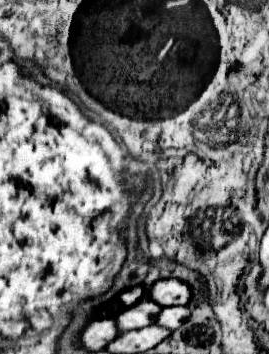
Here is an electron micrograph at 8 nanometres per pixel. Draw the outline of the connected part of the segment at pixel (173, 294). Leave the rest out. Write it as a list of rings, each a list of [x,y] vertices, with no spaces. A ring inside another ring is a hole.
[[[159,279],[147,289],[147,297],[161,307],[187,305],[191,299],[191,289],[179,279]]]

